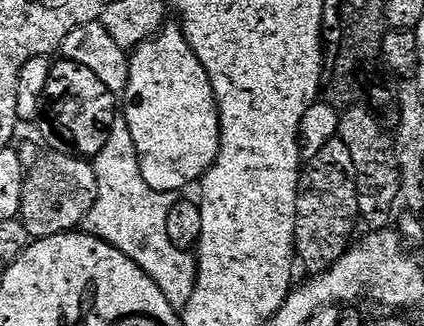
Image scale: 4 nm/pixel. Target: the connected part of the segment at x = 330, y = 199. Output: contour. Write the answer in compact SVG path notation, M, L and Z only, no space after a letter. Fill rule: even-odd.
M334 138L327 142L319 154L306 159L301 169L301 186L297 189L297 221L295 222L295 256L309 274L325 272L344 252L349 251L354 239L353 227L358 226L360 212L359 198L357 197L357 176L355 162L351 158L351 147L344 144L341 138Z

